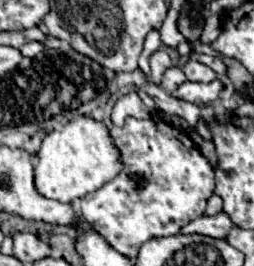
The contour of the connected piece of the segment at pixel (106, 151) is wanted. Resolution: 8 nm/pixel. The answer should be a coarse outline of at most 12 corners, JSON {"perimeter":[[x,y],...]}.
{"perimeter":[[80,116],[44,138],[38,194],[72,202],[120,170],[106,126]]}

